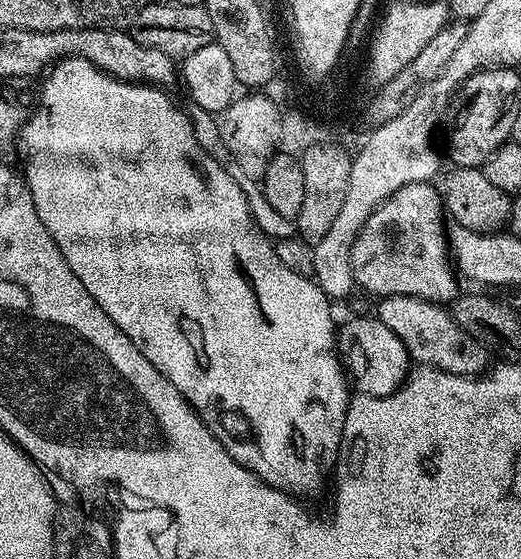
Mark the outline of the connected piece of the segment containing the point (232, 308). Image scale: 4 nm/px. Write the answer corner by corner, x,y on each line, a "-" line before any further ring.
68,57
59,60
42,76
43,88
39,91
39,108
22,125
17,147
23,150
27,164
21,168
31,200
41,225
57,245
65,265
85,285
89,297
101,305
101,309
145,353
145,361
169,381
185,397
185,401
199,415
199,420
209,428
213,437
245,469
271,487
284,491
286,495
304,497
315,495
323,486
328,486
335,457
339,454
341,433
347,416
349,380
343,370
337,350
337,319
331,316
332,300
315,284
314,278
293,273
281,263
275,252
275,243
263,235
250,215
245,194
239,188
240,180
230,175
195,136
191,119
167,96
166,90
154,85
125,83
106,75
100,67
89,61

